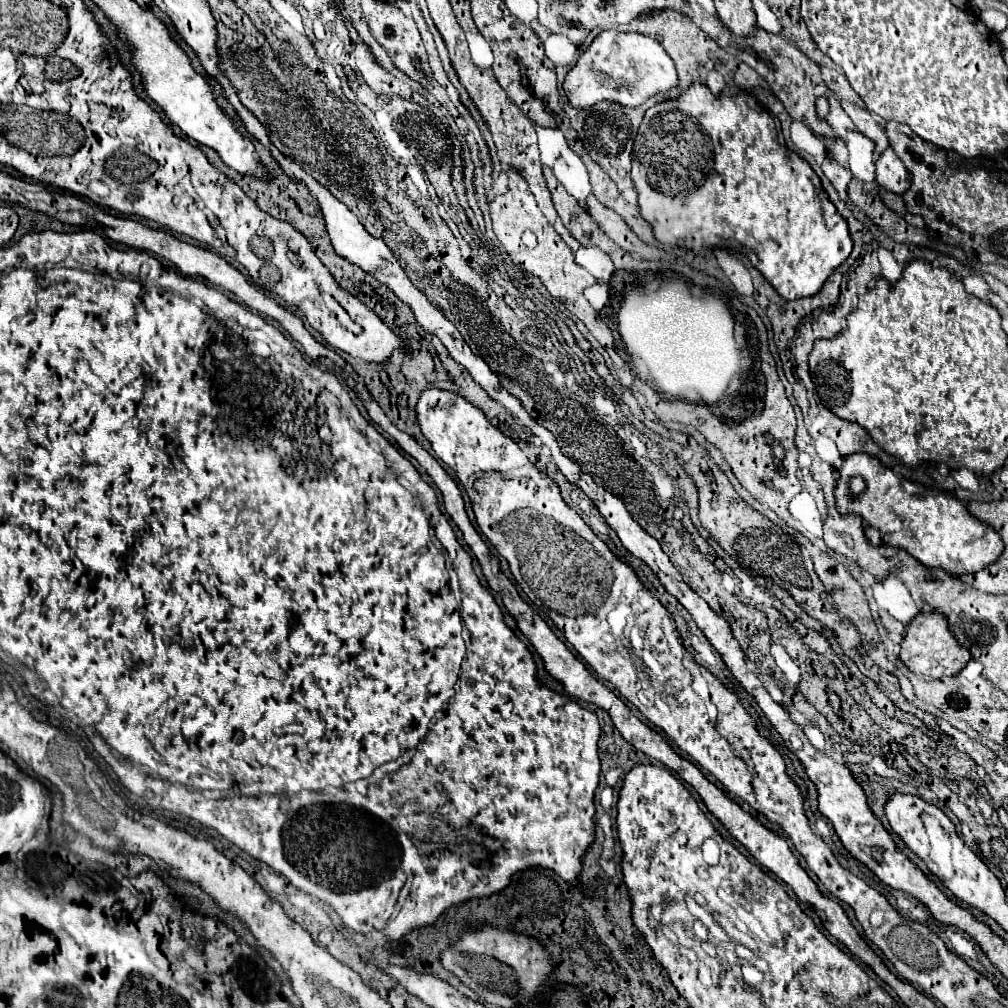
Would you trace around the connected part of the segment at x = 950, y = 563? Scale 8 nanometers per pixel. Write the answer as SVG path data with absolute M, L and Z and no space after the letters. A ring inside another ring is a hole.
M856 453L856 455L848 457L838 473L840 473L840 477L836 483L836 493L834 493L836 495L836 509L842 515L858 513L870 527L876 527L880 531L882 541L886 545L892 545L896 549L904 549L908 555L912 555L920 565L924 565L928 569L940 567L940 569L946 569L954 577L962 577L966 573L976 573L976 571L992 565L998 559L998 555L1002 553L1000 535L990 525L984 525L982 521L972 517L964 503L960 503L958 499L954 499L948 493L932 491L932 489L926 489L918 483L912 483L904 477L898 477L890 469L884 469L878 463L878 459L872 455ZM854 477L862 477L866 483L866 489L860 495L854 495L850 501L850 479L854 479Z

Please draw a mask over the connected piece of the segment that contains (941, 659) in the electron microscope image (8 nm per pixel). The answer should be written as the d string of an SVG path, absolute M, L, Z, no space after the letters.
M932 611L918 613L918 617L906 627L906 635L900 645L900 661L920 677L942 679L960 673L960 669L964 669L964 665L970 661L970 653L956 643L956 639L948 631L948 621L944 619L944 615Z

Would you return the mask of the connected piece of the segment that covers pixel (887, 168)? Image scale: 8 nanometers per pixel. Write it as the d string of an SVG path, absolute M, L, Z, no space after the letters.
M886 149L876 161L876 183L894 195L904 195L910 187L908 171L892 149Z

